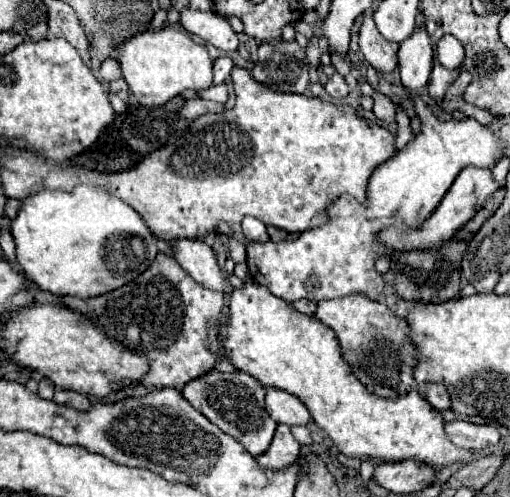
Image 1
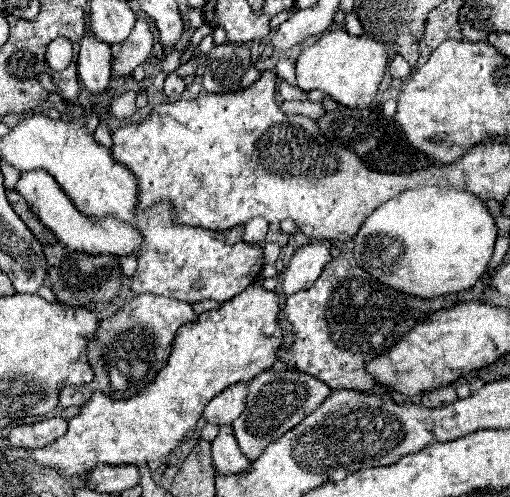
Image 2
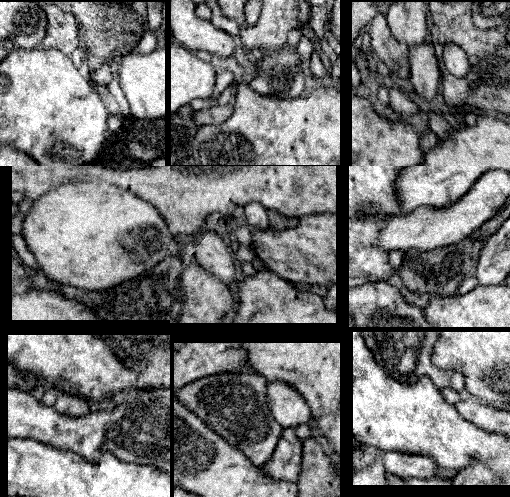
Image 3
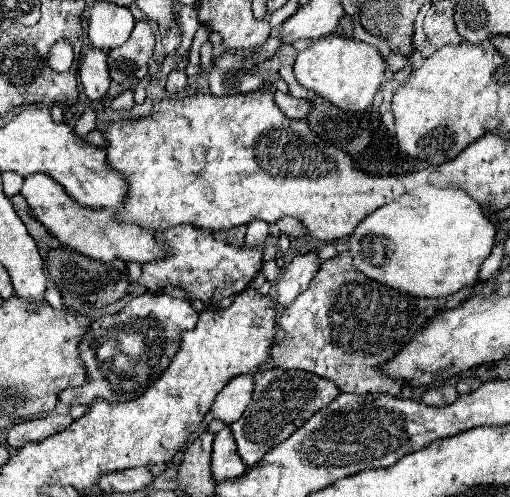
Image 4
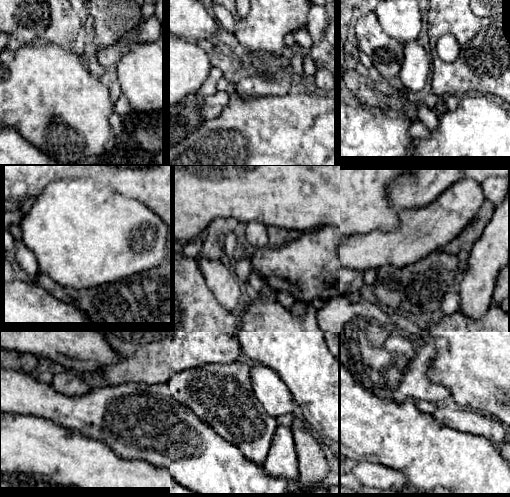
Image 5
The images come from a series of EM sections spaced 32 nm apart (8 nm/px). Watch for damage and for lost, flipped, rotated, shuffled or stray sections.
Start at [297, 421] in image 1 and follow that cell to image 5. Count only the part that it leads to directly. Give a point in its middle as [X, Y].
[278, 400]

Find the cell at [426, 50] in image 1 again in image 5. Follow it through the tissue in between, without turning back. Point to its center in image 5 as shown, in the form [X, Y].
[415, 70]

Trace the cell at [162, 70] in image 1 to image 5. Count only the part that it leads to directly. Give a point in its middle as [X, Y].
[154, 75]

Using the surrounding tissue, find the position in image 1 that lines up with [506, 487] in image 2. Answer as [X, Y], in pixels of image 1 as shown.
[3, 487]

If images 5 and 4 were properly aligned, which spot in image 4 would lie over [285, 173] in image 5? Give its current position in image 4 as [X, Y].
[229, 173]

